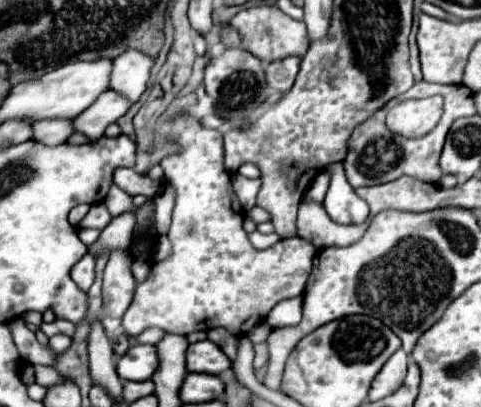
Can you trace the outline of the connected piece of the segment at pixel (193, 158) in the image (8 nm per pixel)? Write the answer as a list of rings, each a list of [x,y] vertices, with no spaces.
[[[184,111],[168,123],[166,141],[180,145],[180,153],[166,155],[160,161],[164,179],[176,191],[172,225],[166,233],[172,253],[164,261],[154,263],[146,281],[136,285],[122,327],[130,337],[148,327],[176,335],[222,327],[242,337],[266,319],[278,301],[298,297],[304,291],[317,250],[297,236],[280,239],[262,251],[252,247],[242,229],[244,211],[224,167],[220,131],[204,127],[198,117]]]

